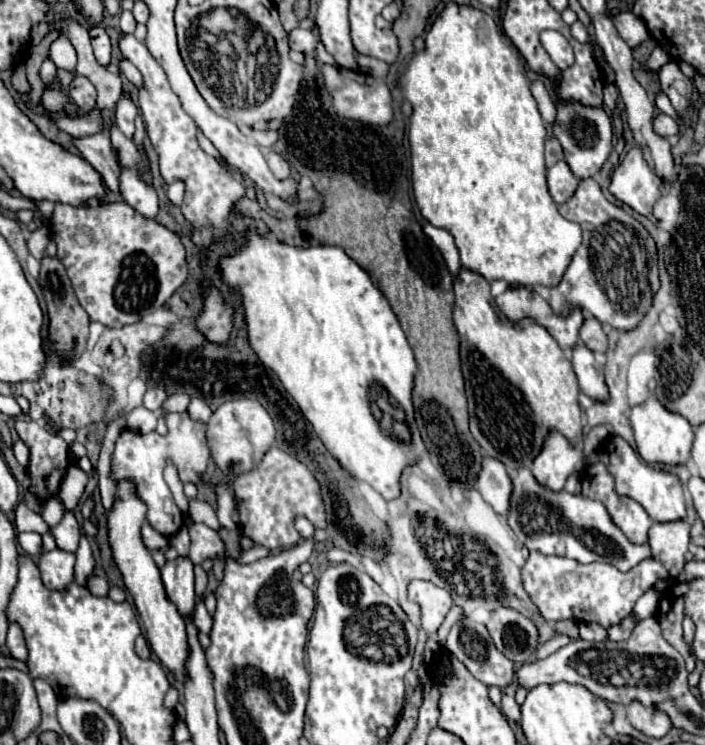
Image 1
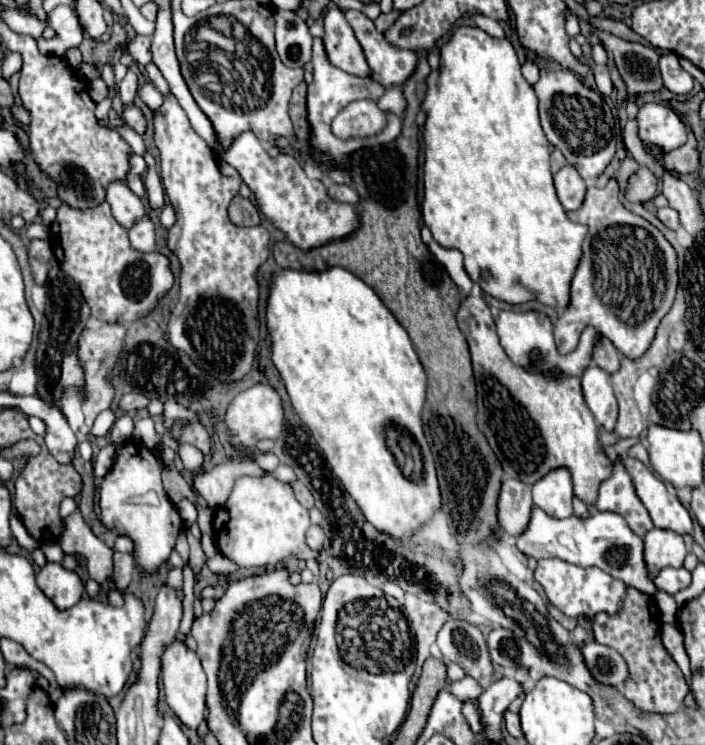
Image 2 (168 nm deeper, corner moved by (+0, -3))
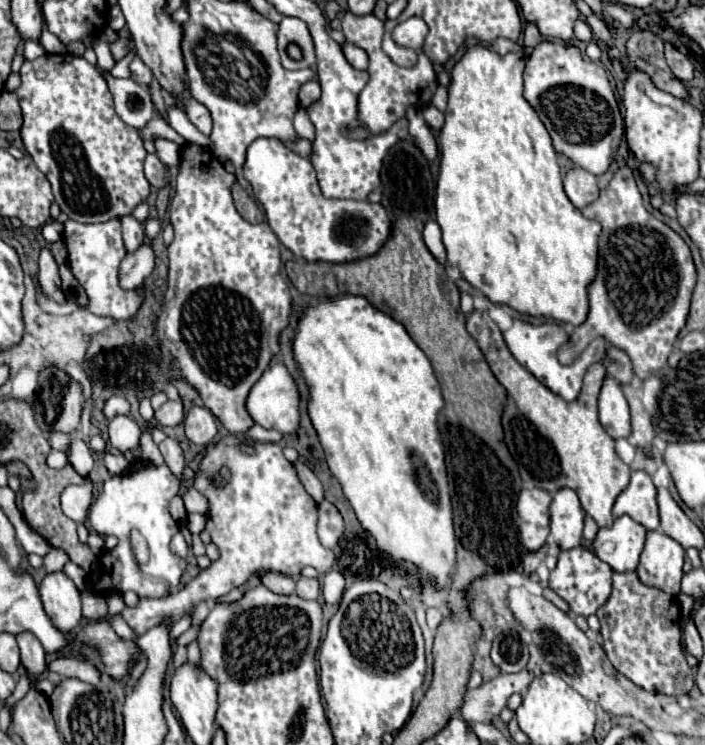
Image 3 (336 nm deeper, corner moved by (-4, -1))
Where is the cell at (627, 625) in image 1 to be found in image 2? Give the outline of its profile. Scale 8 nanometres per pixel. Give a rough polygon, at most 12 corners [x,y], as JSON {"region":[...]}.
{"region":[[627,587],[615,615],[593,617],[595,641],[623,655],[623,695],[675,713],[689,693],[663,647],[653,597]]}

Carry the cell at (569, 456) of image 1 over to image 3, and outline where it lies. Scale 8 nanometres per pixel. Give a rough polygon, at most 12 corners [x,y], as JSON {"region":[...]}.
{"region":[[573,489],[553,493],[551,539],[581,545],[585,511]]}

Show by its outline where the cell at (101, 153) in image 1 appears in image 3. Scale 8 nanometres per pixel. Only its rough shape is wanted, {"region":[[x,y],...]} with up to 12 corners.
{"region":[[123,215],[123,241],[135,251],[145,241],[143,223]]}

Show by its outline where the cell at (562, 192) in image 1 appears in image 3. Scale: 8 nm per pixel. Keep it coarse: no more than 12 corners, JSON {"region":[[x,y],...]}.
{"region":[[581,167],[563,177],[569,201],[583,209],[599,195],[597,177]]}

